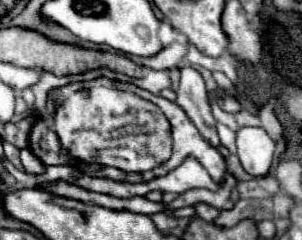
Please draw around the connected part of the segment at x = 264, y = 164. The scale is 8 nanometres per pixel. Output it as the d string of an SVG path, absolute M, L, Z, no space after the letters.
M240 127L236 131L236 145L246 173L252 177L262 177L268 173L276 143L270 139L264 127Z

